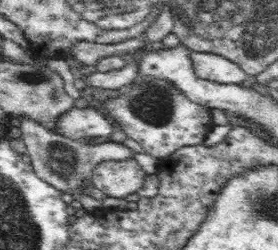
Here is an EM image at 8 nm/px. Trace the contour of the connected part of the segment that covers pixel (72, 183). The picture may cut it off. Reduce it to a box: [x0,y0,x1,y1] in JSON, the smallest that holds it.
[20,117,134,213]

